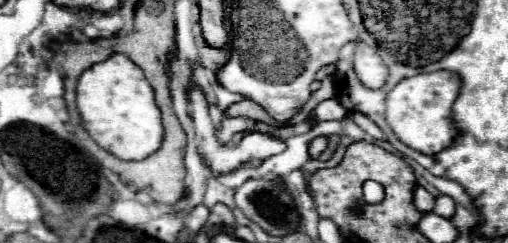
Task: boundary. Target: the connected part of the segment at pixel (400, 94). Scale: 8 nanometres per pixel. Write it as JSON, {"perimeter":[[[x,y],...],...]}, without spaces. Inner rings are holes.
{"perimeter":[[[446,70],[404,78],[386,98],[386,106],[388,106],[386,118],[390,128],[404,144],[408,144],[410,148],[422,154],[436,154],[448,148],[456,136],[456,128],[450,122],[450,114],[458,88],[460,88],[460,80],[456,78],[456,74]]]}

